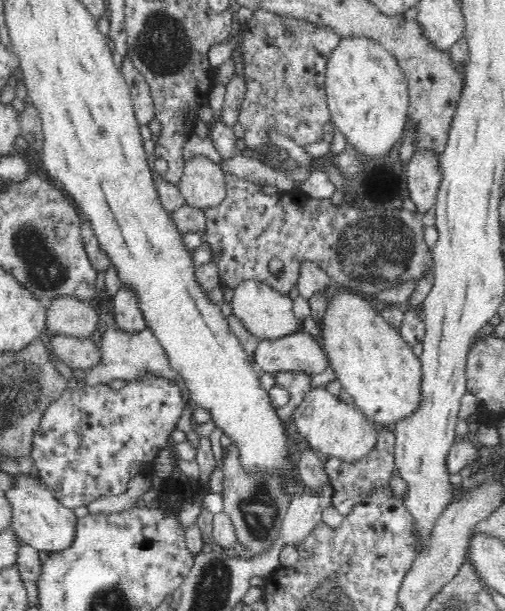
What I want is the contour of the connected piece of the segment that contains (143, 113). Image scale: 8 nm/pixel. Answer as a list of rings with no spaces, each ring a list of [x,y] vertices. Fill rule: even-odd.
[[[123,57],[120,67],[122,78],[126,82],[128,96],[130,96],[131,107],[133,108],[138,123],[149,124],[154,118],[154,108],[150,101],[150,88],[144,76],[136,69],[134,62],[128,57]]]

